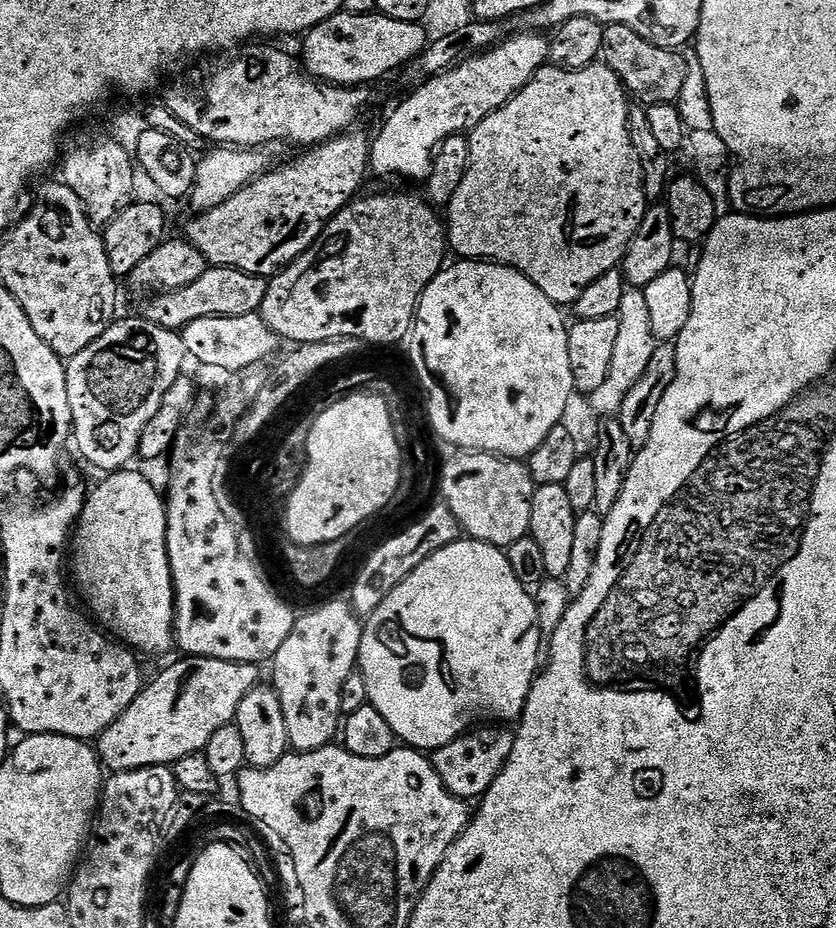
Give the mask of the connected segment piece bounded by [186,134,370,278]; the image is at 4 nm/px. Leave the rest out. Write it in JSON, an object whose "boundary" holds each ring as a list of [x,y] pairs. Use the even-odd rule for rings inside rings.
{"boundary":[[[341,134],[331,140],[317,144],[305,156],[297,158],[293,164],[285,168],[265,171],[255,177],[238,194],[226,198],[218,206],[208,212],[193,215],[188,224],[186,239],[208,259],[209,265],[236,268],[247,276],[263,276],[271,278],[281,268],[287,268],[297,260],[311,244],[324,233],[324,225],[333,220],[347,204],[361,191],[364,175],[370,172],[370,140],[369,137]]]}

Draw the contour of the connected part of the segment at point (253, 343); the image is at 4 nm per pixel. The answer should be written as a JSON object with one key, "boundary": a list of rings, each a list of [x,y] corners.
{"boundary":[[[259,312],[198,318],[179,329],[179,333],[184,351],[191,359],[193,356],[198,363],[205,364],[208,368],[217,368],[220,372],[236,372],[232,374],[255,369],[267,356],[274,355],[276,347],[282,344],[281,338],[274,334],[274,330],[270,330],[270,326],[266,326]]]}

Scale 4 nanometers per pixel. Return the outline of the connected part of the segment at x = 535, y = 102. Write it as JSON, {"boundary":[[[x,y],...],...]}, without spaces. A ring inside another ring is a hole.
{"boundary":[[[603,62],[573,72],[551,66],[545,66],[536,72],[530,83],[510,103],[503,104],[497,112],[490,114],[477,128],[467,133],[470,158],[466,178],[462,178],[462,186],[458,186],[458,194],[454,194],[446,209],[448,215],[448,220],[446,216],[446,240],[451,251],[453,248],[457,252],[455,254],[457,257],[466,260],[486,260],[505,264],[506,267],[518,270],[523,276],[530,278],[530,282],[534,282],[534,286],[538,286],[538,290],[542,290],[542,294],[546,294],[546,298],[550,298],[556,304],[575,305],[582,290],[586,290],[590,282],[602,278],[602,274],[606,274],[623,261],[630,238],[634,238],[642,218],[650,207],[649,193],[644,186],[644,171],[630,138],[629,103],[624,85],[616,77],[614,70],[607,68]]]}

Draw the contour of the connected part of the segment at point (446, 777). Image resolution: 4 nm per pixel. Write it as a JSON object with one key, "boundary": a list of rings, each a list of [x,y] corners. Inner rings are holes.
{"boundary":[[[480,726],[465,732],[454,742],[435,749],[430,761],[450,794],[454,794],[459,800],[472,802],[472,799],[475,801],[483,797],[486,790],[490,790],[494,778],[498,778],[502,766],[506,766],[510,750],[514,750],[515,737],[515,731],[508,726]]]}

